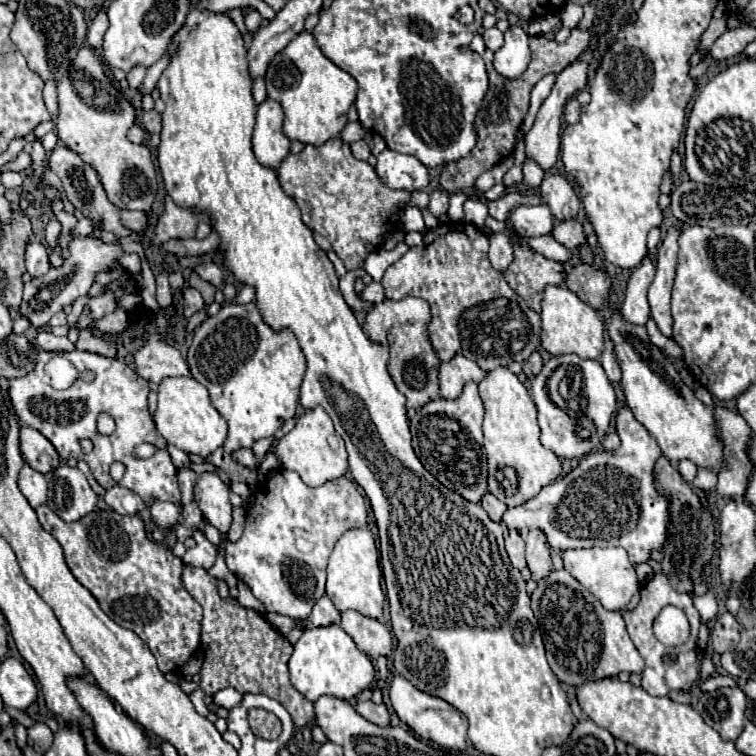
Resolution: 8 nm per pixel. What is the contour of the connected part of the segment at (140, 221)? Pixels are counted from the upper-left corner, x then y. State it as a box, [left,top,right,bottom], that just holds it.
[120,211,148,231]

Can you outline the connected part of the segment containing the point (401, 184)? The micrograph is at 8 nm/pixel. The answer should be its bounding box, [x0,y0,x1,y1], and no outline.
[376,149,428,191]

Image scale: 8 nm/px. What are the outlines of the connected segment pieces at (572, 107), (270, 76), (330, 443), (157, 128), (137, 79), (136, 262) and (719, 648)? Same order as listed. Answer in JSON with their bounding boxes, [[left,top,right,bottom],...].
[[564,97,580,123],[266,33,358,145],[276,407,348,487],[142,111,162,133],[126,65,146,89],[120,253,142,273],[710,613,740,653]]

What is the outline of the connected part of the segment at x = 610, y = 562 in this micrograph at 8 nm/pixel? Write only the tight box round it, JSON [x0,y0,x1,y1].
[562,547,640,611]

